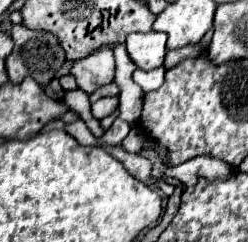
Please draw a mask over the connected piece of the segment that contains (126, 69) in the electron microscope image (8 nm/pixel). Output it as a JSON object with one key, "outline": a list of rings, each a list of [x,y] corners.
{"outline":[[[117,45],[113,51],[117,63],[113,83],[119,87],[119,117],[133,125],[141,115],[141,97],[143,97],[143,91],[131,79],[131,73],[137,69],[137,65],[131,61],[125,45]]]}

